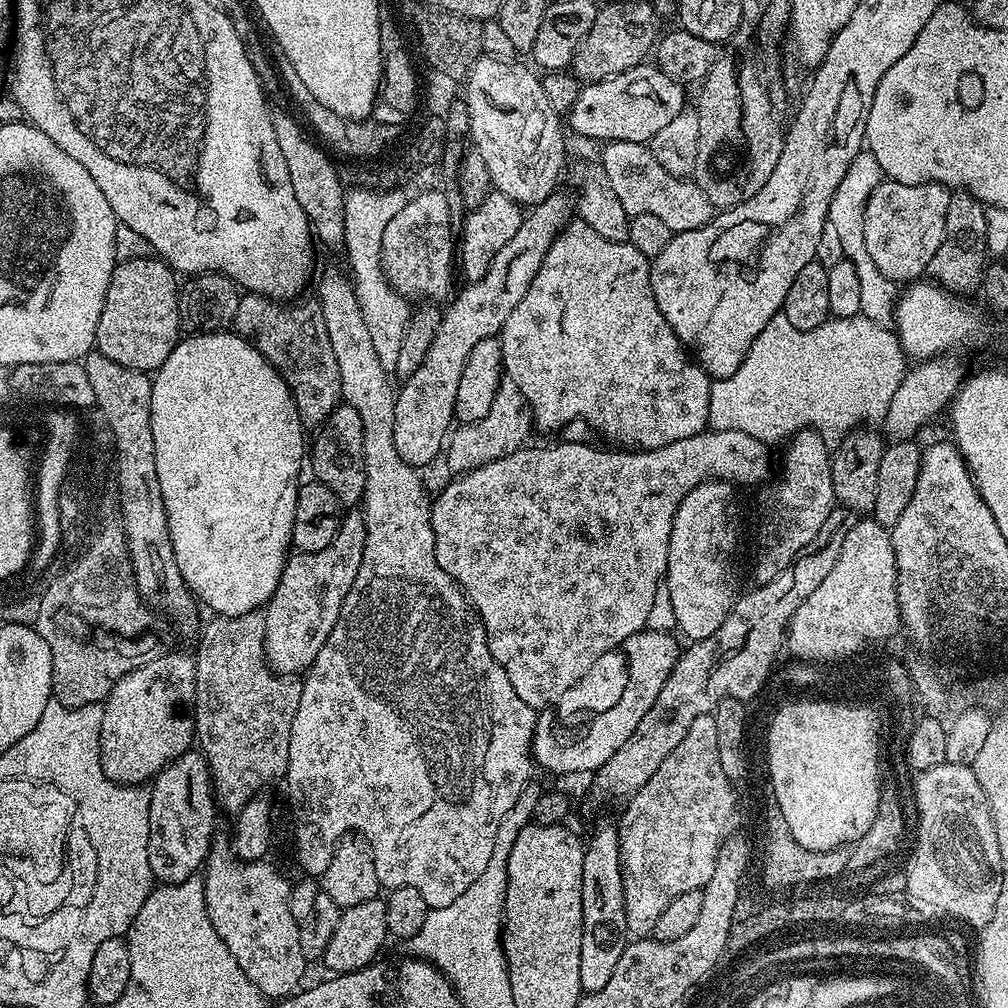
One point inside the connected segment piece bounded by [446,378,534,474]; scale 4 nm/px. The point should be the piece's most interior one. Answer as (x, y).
(504, 429)

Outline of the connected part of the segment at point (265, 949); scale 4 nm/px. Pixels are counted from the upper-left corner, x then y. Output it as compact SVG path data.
M213 839L212 851L202 869L204 881L204 910L208 913L218 938L226 942L226 950L234 954L234 962L242 966L246 978L269 1001L285 999L301 987L300 979L304 976L306 961L302 954L300 941L300 924L290 914L290 896L292 884L274 865L264 860L237 860L229 841Z

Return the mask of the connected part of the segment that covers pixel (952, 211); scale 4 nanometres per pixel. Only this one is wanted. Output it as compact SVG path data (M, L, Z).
M956 190L952 192L950 206L946 209L946 234L942 238L942 246L938 246L938 254L930 262L927 275L935 283L939 284L953 294L964 294L960 292L976 292L980 287L980 281L984 279L984 270L986 267L986 214L984 213L986 205L978 198L974 198L968 192Z

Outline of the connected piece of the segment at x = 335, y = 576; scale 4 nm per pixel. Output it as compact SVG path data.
M359 511L343 513L338 534L326 550L317 552L293 551L284 561L284 569L278 578L278 586L269 598L264 613L264 657L273 672L304 674L318 658L318 650L326 642L342 602L354 586L358 566L362 566L362 550L366 542L364 517Z

